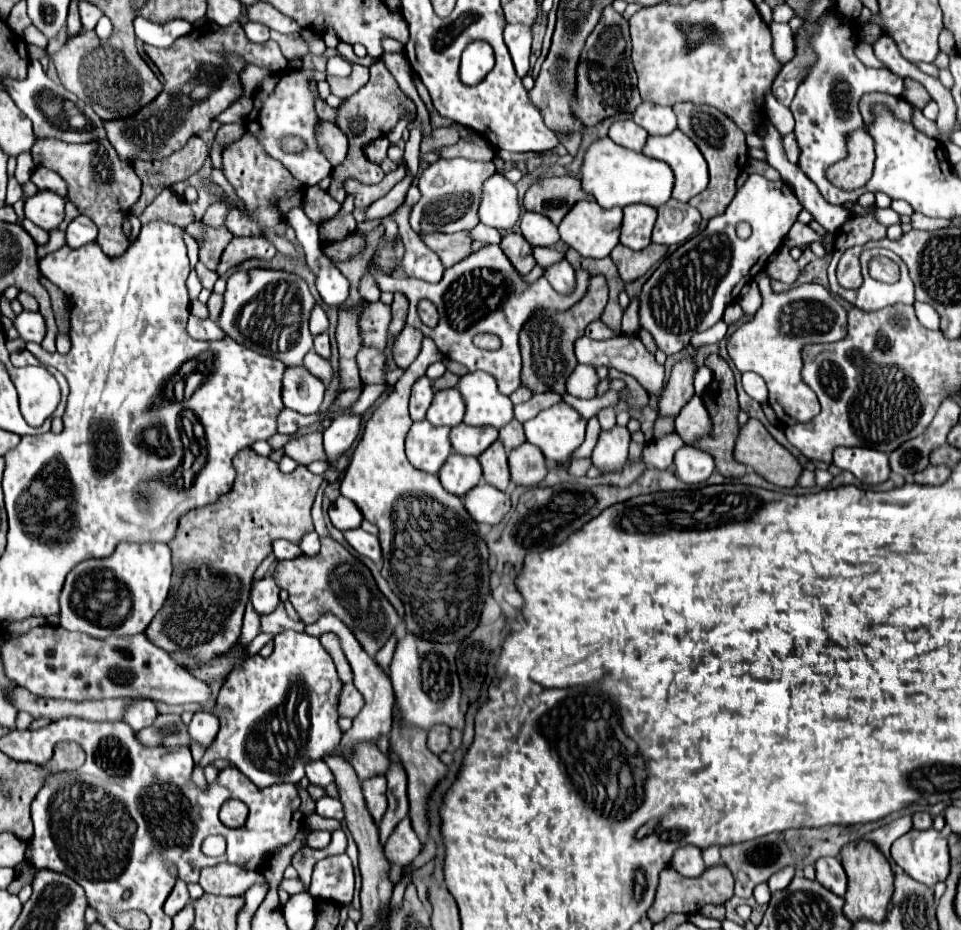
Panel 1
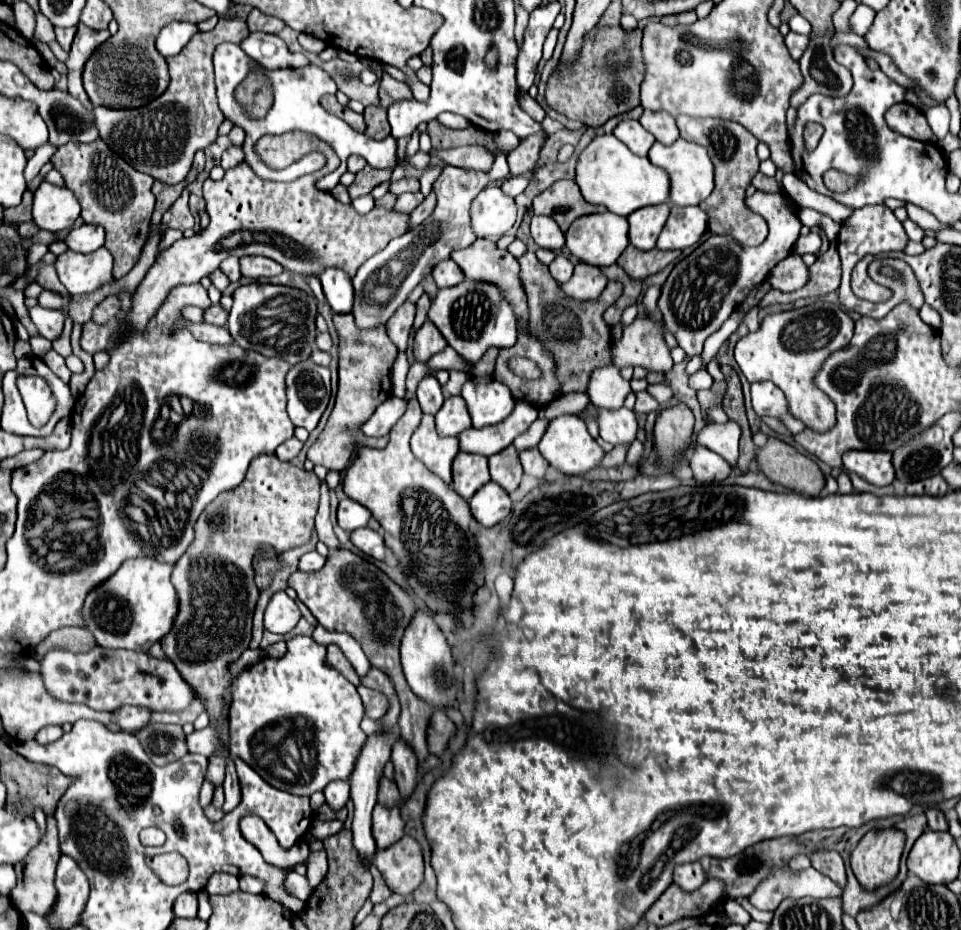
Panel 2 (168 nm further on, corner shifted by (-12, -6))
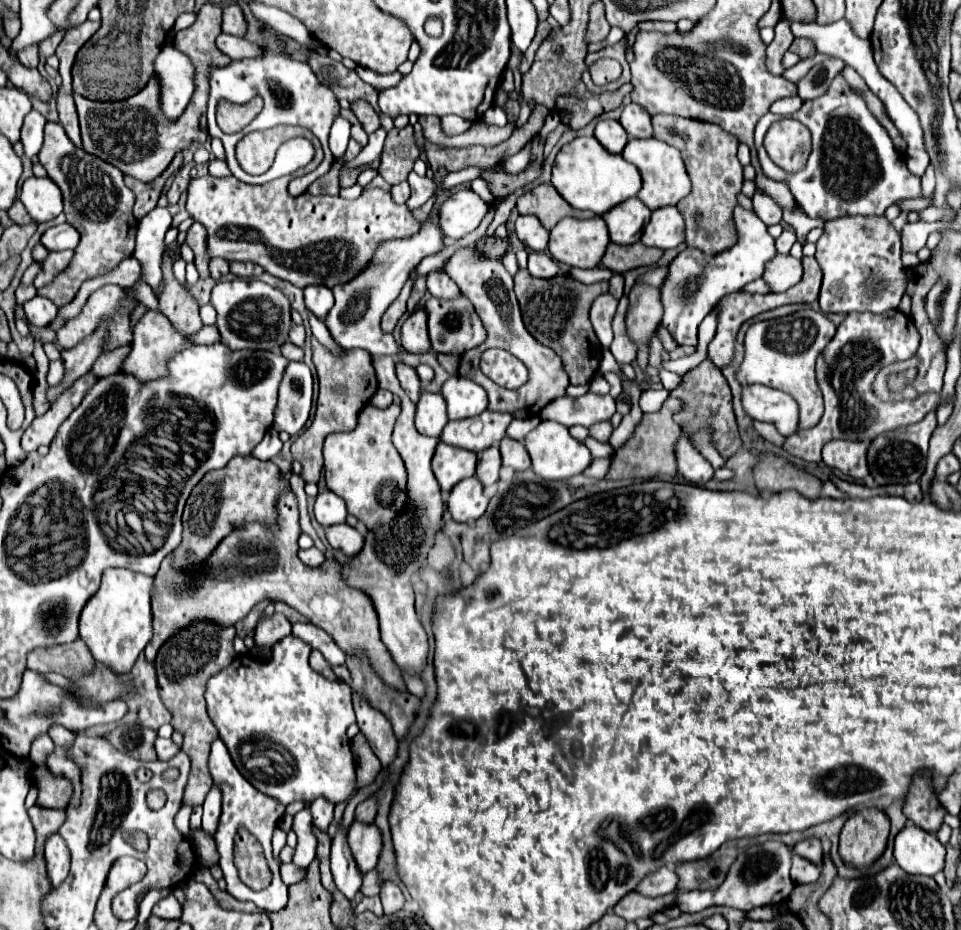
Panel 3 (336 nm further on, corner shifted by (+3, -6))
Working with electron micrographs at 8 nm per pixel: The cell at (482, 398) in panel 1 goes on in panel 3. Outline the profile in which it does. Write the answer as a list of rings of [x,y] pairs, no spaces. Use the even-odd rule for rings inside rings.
[[[452,376],[442,386],[442,396],[446,400],[448,418],[462,420],[476,414],[482,414],[488,406],[488,396],[482,386],[462,376]]]

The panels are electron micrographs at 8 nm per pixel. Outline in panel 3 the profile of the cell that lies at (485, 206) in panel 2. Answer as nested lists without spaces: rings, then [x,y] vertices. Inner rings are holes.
[[[470,188],[456,190],[440,204],[440,228],[446,238],[458,240],[476,230],[486,212],[488,204]]]

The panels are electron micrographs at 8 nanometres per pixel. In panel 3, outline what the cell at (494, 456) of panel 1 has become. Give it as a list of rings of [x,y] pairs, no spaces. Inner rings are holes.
[[[490,446],[488,450],[478,452],[478,464],[476,464],[476,476],[484,486],[492,486],[498,480],[498,470],[500,470],[500,452],[498,446]]]

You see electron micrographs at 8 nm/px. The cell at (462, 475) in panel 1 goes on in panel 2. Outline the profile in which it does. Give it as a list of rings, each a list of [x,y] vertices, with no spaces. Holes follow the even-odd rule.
[[[459,452],[453,460],[453,488],[469,500],[481,486],[485,486],[491,480],[489,468],[487,468],[487,458],[479,454],[465,454]]]

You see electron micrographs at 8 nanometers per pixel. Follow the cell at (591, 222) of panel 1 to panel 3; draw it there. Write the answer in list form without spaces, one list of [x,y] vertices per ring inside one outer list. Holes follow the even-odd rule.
[[[600,216],[590,220],[564,218],[550,230],[548,252],[572,268],[596,268],[610,238]]]

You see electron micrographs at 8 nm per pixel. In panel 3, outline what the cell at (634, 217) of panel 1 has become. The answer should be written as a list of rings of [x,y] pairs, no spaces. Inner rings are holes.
[[[628,198],[622,204],[616,204],[612,210],[602,214],[610,240],[616,244],[634,244],[642,236],[642,228],[650,220],[650,210],[638,200]]]

